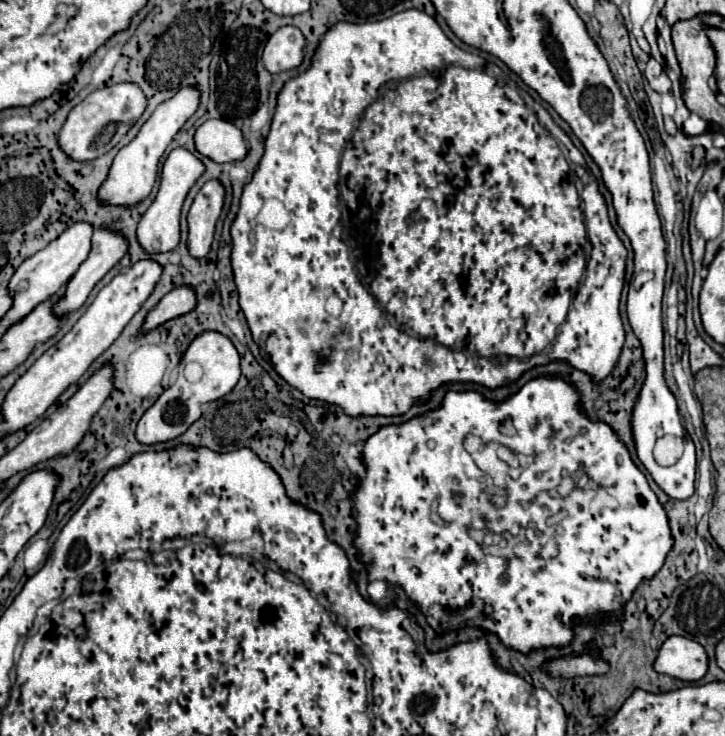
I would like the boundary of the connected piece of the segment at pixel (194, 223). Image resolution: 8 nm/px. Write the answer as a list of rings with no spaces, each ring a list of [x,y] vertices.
[[[218,180],[206,182],[196,194],[190,212],[188,212],[188,254],[196,260],[204,258],[210,252],[214,238],[214,226],[222,212],[224,188]]]

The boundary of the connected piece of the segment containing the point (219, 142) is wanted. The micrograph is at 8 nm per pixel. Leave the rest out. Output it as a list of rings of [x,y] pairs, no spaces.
[[[206,120],[196,128],[194,144],[202,156],[214,162],[242,160],[248,152],[242,132],[226,120]]]

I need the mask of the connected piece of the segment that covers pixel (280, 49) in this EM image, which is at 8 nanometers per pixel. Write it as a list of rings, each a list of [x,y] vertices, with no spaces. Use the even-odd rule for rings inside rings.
[[[282,26],[268,38],[262,58],[264,66],[270,74],[278,74],[284,70],[292,70],[300,66],[304,58],[304,36],[296,26]]]

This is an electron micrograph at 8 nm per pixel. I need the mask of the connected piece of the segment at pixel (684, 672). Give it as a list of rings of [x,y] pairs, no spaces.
[[[666,638],[654,660],[654,670],[684,682],[700,680],[708,670],[706,650],[690,638]]]

